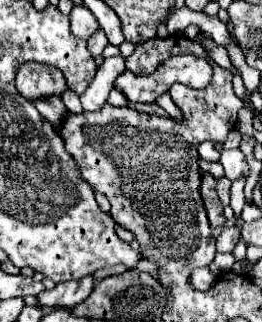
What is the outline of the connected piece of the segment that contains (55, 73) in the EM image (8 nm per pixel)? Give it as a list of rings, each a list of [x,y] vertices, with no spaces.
[[[26,62],[18,70],[16,88],[26,100],[34,102],[38,98],[62,96],[68,86],[66,86],[64,74],[56,66]]]

